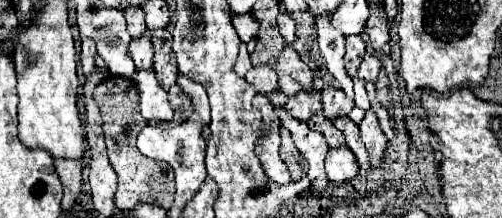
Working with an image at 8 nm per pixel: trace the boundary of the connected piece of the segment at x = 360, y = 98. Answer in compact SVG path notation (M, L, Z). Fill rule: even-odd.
M352 78L352 80L354 80L354 102L356 102L356 106L362 110L370 110L370 102L368 102L364 84L358 78Z

